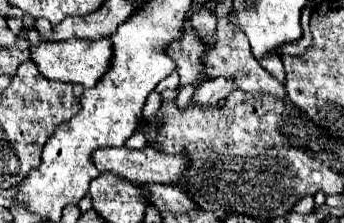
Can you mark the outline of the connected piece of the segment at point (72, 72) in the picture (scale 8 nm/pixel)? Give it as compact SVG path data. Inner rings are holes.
M73 39L73 41L61 41L57 45L45 45L41 41L39 45L31 45L31 61L37 65L39 73L49 79L49 81L59 81L59 83L73 83L73 85L83 85L85 89L91 89L97 85L97 81L107 73L111 65L111 41L109 39L97 39L97 41L85 41L85 39Z

